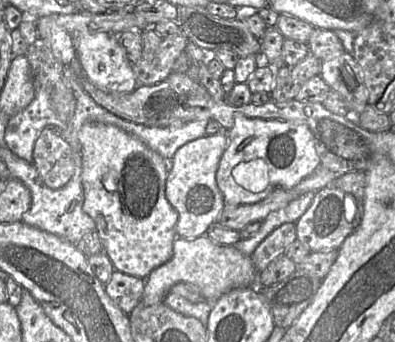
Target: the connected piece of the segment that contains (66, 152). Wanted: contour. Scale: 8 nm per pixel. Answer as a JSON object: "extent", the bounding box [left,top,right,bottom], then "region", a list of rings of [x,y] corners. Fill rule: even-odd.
{"extent":[33,127,75,190],"region":[[[48,127],[35,141],[33,164],[44,184],[53,190],[64,187],[75,171],[72,148],[58,132]]]}

